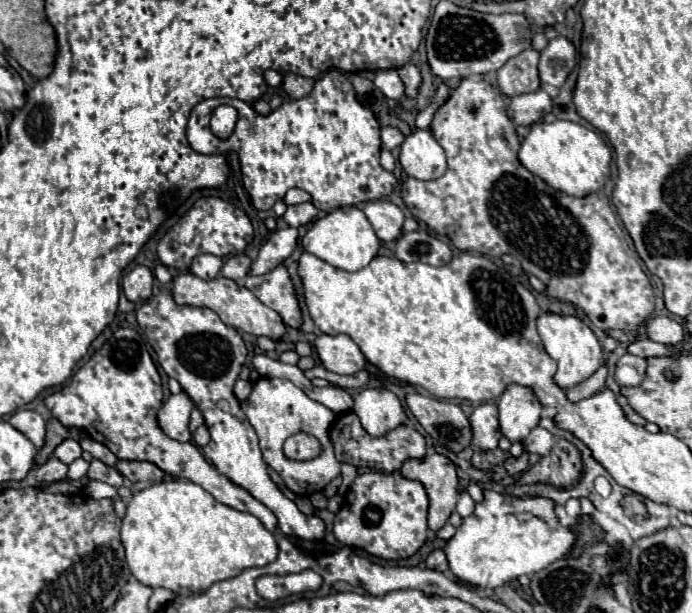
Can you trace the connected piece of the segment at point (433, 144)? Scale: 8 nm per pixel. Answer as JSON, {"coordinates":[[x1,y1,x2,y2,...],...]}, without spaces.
{"coordinates":[[411,132,401,144,399,162,403,170,419,180,435,180,445,174,445,150,431,132]]}

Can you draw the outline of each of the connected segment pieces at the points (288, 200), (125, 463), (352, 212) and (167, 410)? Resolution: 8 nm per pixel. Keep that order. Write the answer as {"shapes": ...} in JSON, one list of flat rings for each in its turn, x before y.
{"shapes":[[[291,188,287,194,285,194,285,204,303,204,303,202,311,202,311,194,301,190,301,188]],[[119,460,117,462,117,470,125,476,125,478,135,478,139,482,147,482,147,484,155,484,161,482,165,472,155,466,153,462,137,462,137,460]],[[357,206,337,208,329,214,325,214,323,218,315,220,311,224,311,228,307,230,307,234,301,238,301,244,303,244,305,252,325,260,327,264,331,264,335,268,347,270,347,272,357,272,357,270,365,268,377,256,377,250,379,250,379,238,375,236,363,210,359,210]],[[185,392,173,394,157,412,159,428,177,442,189,442,191,432,187,430,187,424,191,410,193,410,193,402,191,398,187,398]]]}

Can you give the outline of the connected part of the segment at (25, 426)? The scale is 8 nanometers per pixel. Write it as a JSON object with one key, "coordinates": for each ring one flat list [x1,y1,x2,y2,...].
{"coordinates":[[17,410,9,422,23,432,35,444,35,448,45,444,45,420,35,410]]}

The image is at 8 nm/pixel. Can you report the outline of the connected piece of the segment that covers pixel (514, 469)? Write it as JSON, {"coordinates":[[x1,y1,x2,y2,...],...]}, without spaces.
{"coordinates":[[524,452,518,459,512,461,506,460,504,467,509,475,521,474,528,468,529,453]]}

